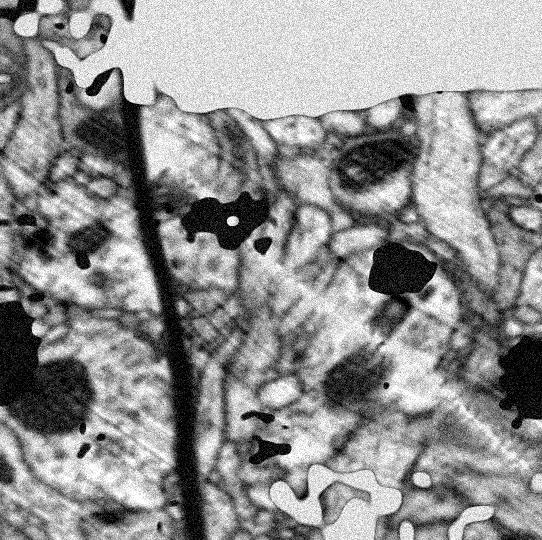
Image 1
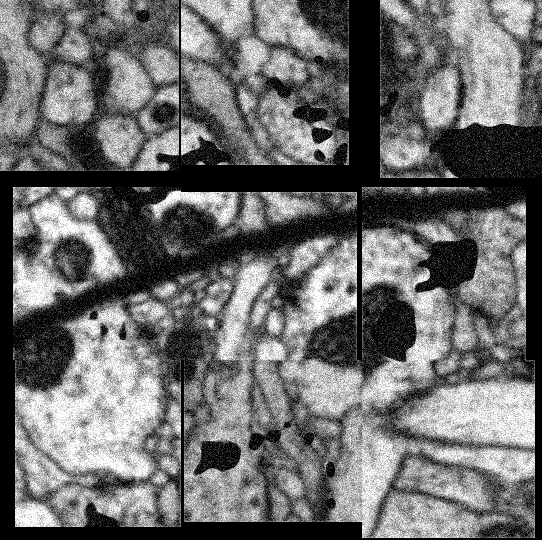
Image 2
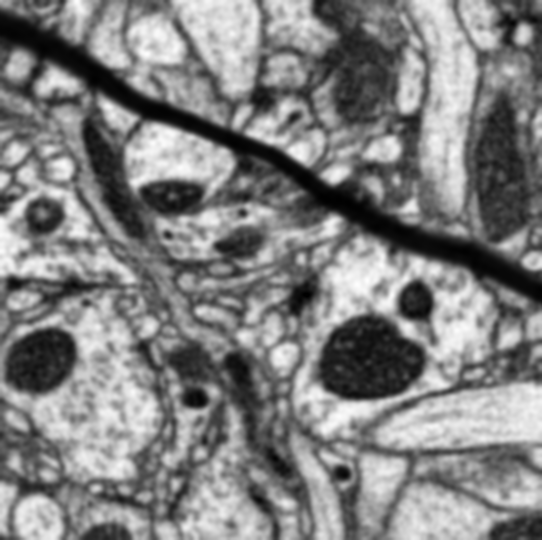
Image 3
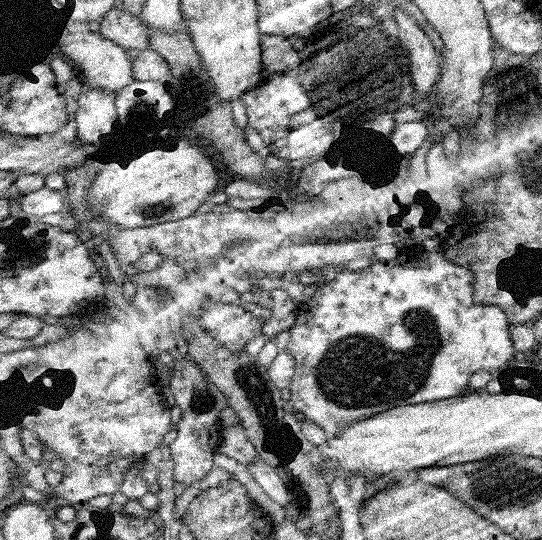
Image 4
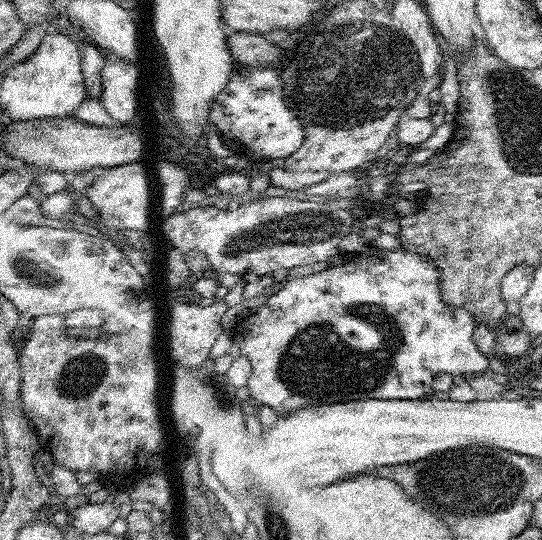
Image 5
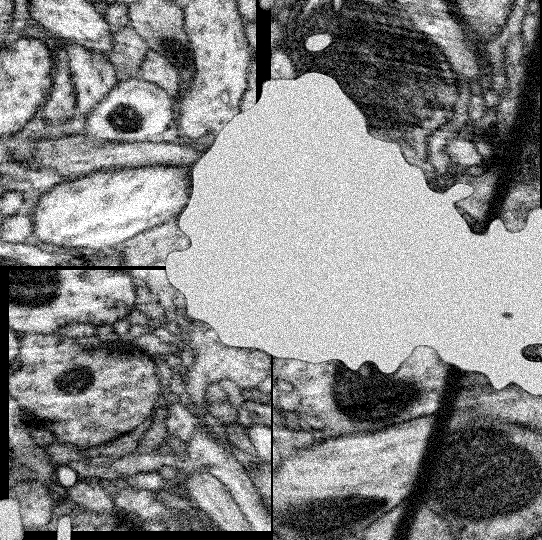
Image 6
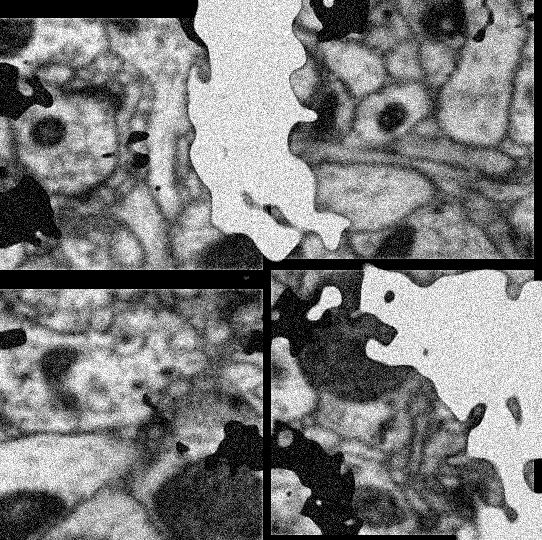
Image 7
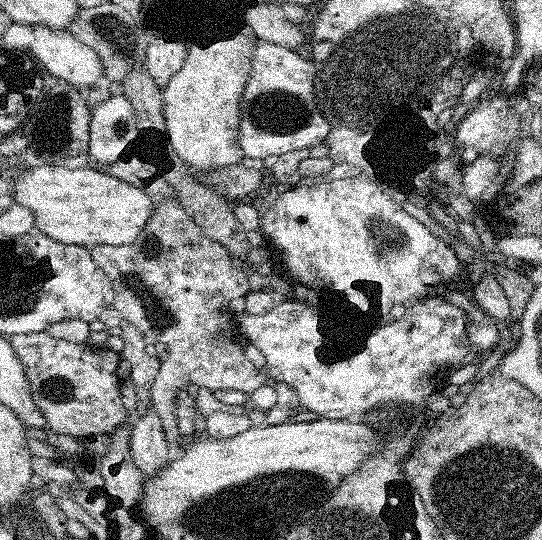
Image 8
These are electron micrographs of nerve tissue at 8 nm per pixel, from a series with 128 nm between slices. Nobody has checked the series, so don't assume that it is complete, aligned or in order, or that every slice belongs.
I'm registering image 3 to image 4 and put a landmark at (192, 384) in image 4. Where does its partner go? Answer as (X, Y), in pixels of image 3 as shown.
(183, 377)

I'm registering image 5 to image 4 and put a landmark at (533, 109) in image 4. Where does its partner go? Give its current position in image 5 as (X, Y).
(530, 101)

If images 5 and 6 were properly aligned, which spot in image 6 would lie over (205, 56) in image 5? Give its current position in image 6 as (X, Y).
(234, 58)

